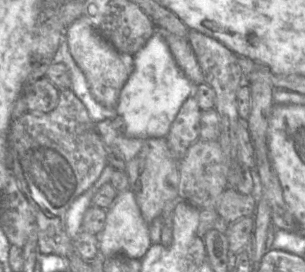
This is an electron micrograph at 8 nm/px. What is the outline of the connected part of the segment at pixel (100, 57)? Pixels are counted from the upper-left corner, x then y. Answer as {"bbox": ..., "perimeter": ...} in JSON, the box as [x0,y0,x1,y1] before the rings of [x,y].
{"bbox":[64,16,134,108],"perimeter":[[[83,16],[70,24],[64,38],[74,61],[84,73],[95,100],[107,108],[115,108],[122,88],[134,70],[134,55],[115,49]]]}

